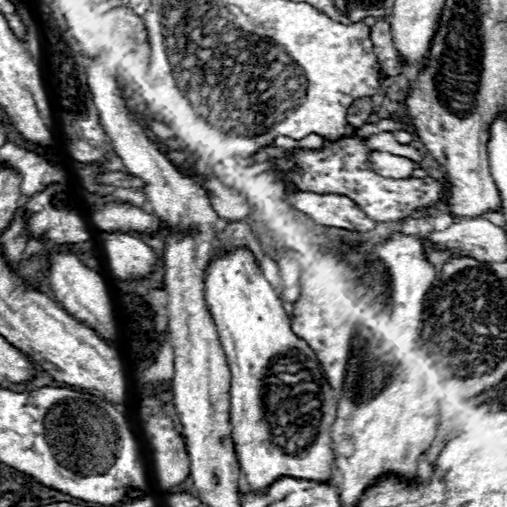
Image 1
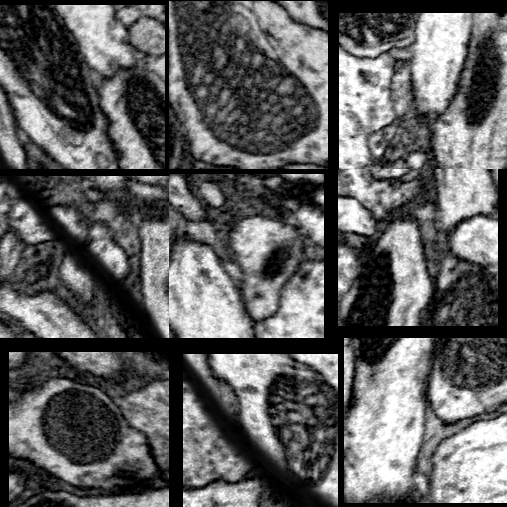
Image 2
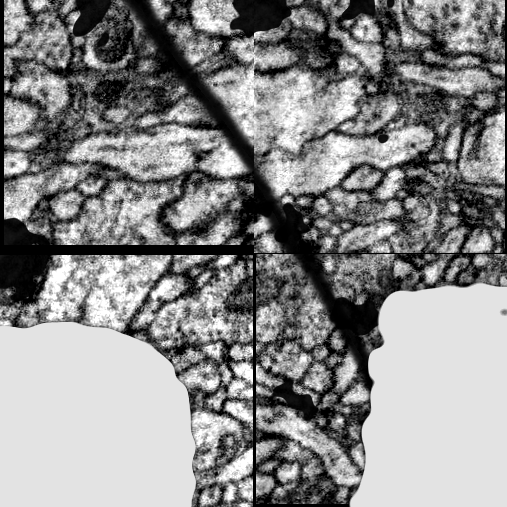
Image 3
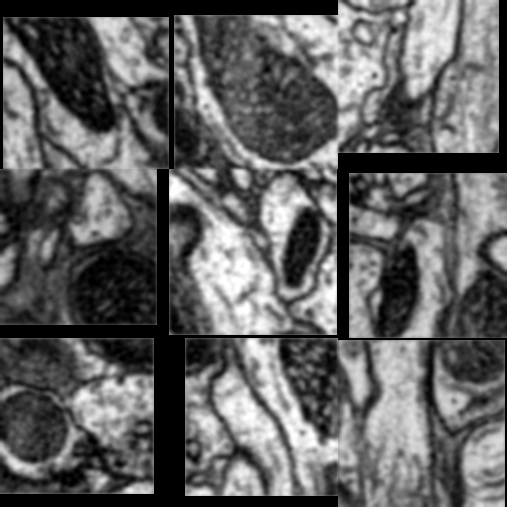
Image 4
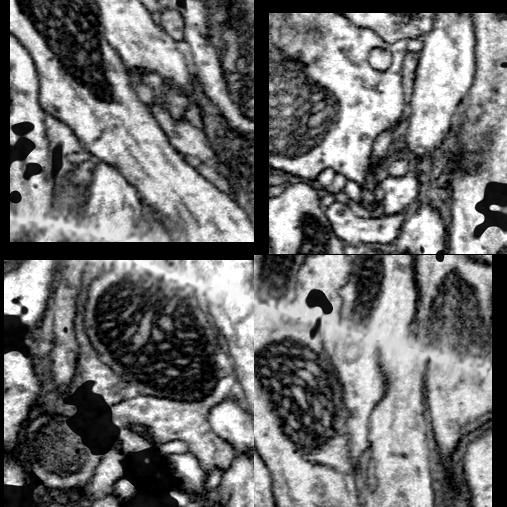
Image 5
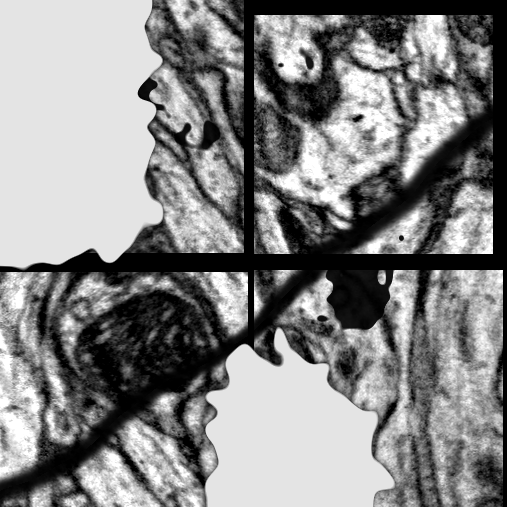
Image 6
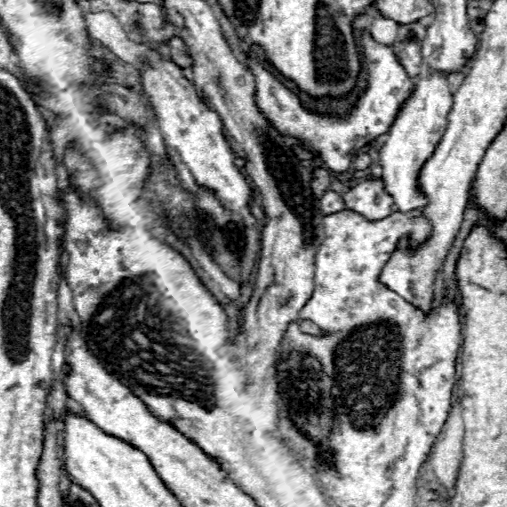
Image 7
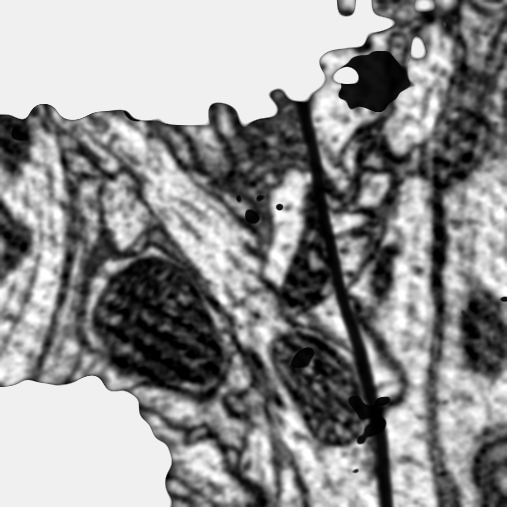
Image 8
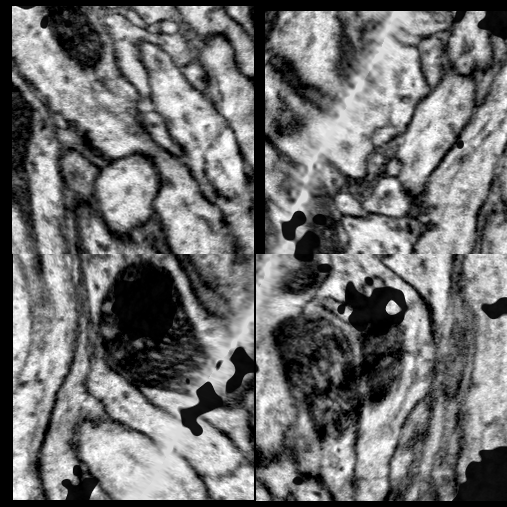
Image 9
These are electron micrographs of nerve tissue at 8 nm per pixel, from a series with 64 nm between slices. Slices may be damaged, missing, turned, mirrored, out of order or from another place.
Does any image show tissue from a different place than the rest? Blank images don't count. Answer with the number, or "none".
3

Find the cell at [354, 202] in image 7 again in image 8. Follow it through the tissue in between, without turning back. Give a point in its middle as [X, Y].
[375, 187]

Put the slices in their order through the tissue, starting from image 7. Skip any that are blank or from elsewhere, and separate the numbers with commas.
7, 9, 6, 8, 5, 4, 2, 1

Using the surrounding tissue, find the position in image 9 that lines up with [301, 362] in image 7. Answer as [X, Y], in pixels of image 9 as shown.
[324, 348]

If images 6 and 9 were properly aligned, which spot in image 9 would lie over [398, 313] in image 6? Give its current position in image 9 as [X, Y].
[431, 308]

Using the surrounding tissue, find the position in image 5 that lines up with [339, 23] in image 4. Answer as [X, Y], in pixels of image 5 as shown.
[354, 50]

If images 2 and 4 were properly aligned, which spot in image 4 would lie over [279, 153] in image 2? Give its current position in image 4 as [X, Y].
[300, 158]

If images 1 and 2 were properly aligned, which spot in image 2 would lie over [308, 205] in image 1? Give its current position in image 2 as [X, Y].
[310, 227]

